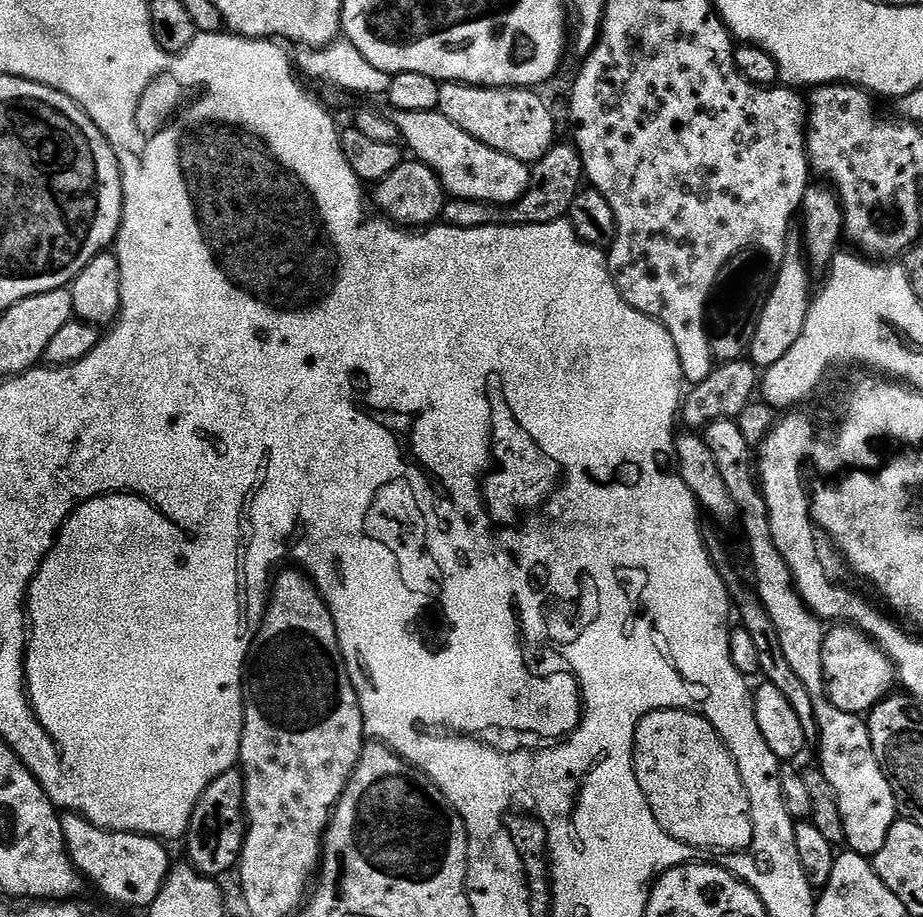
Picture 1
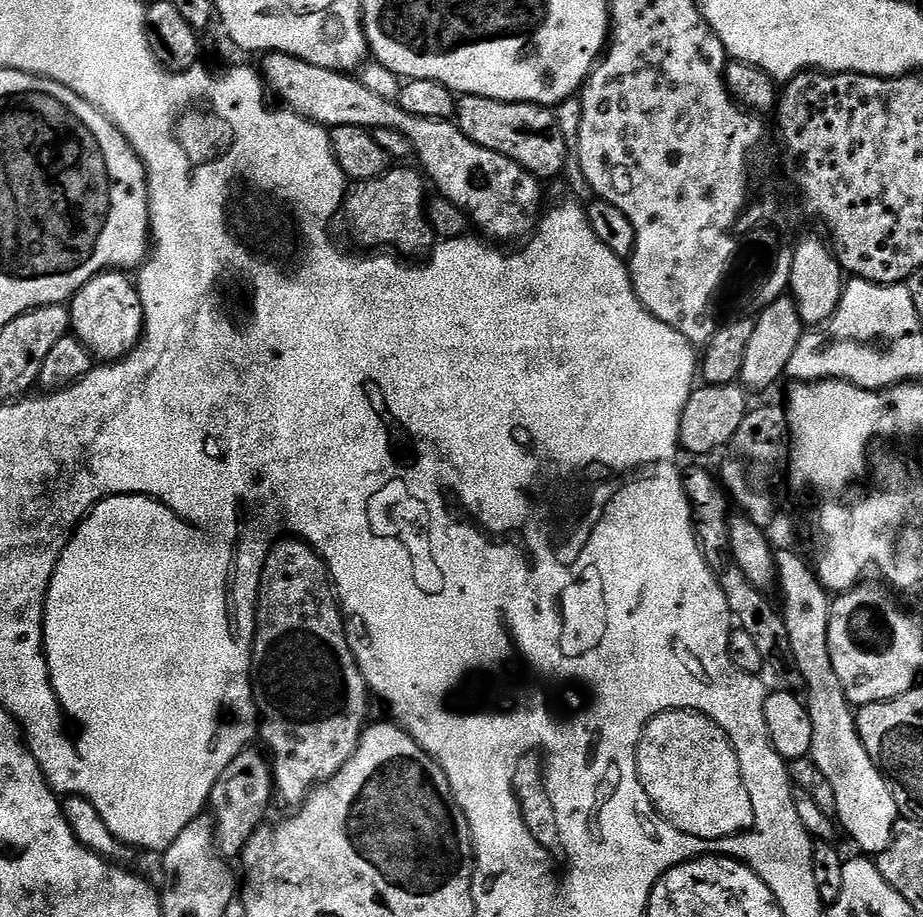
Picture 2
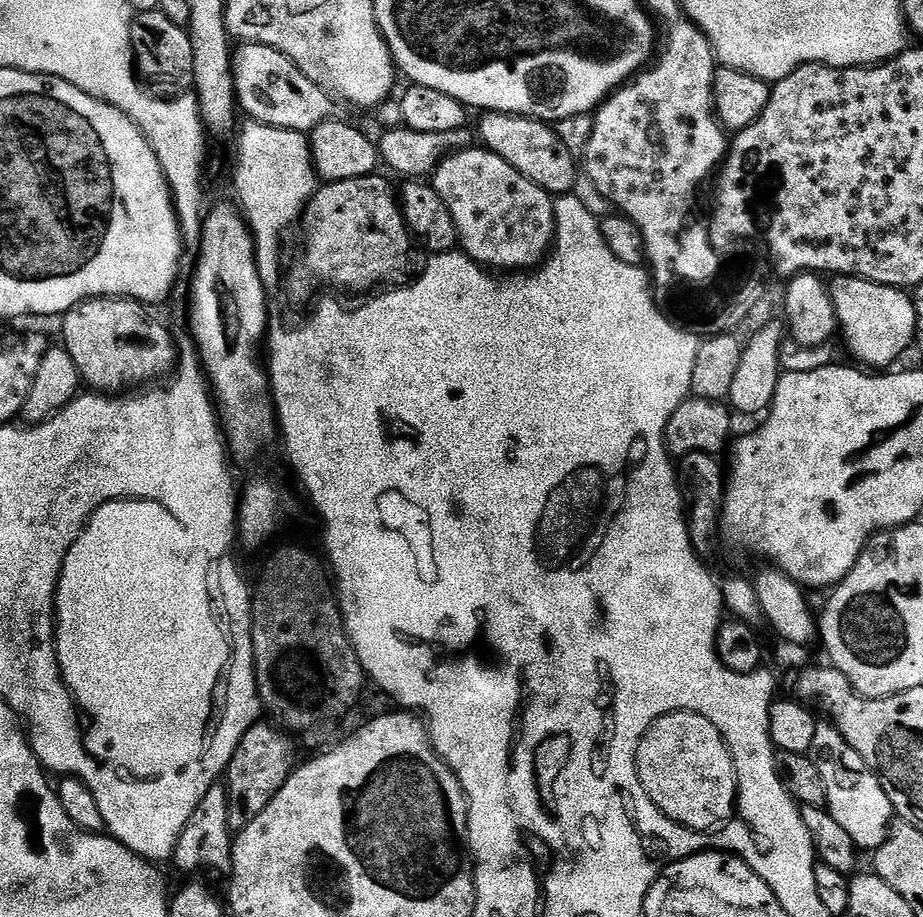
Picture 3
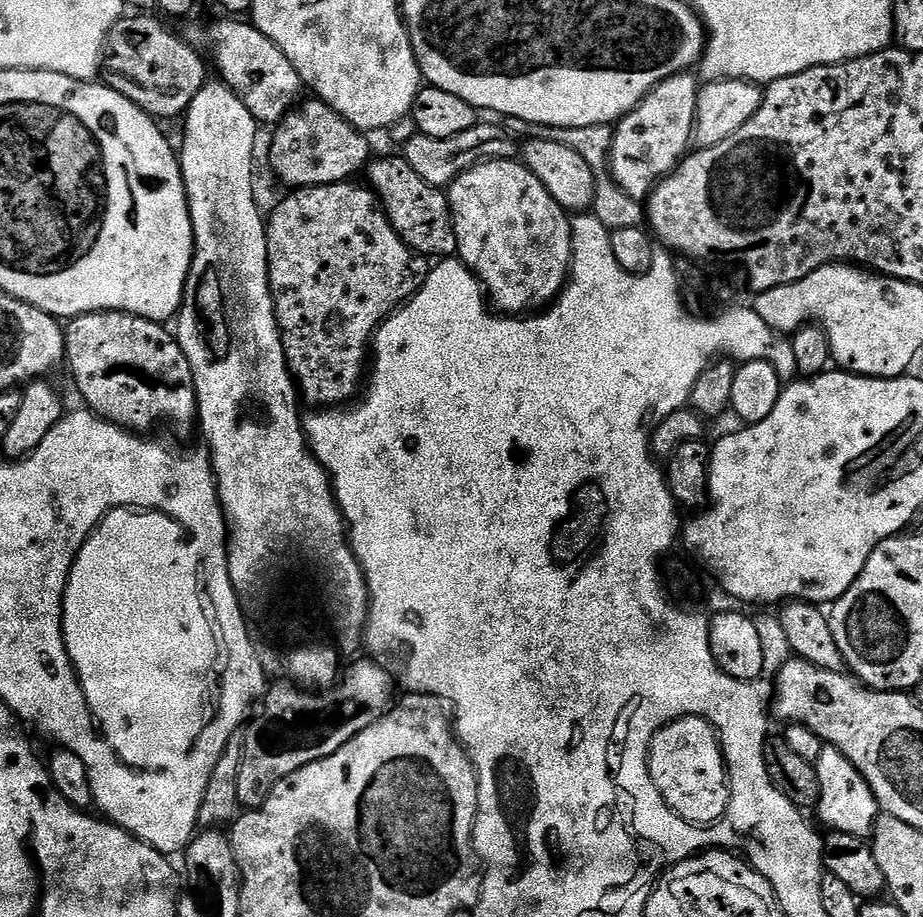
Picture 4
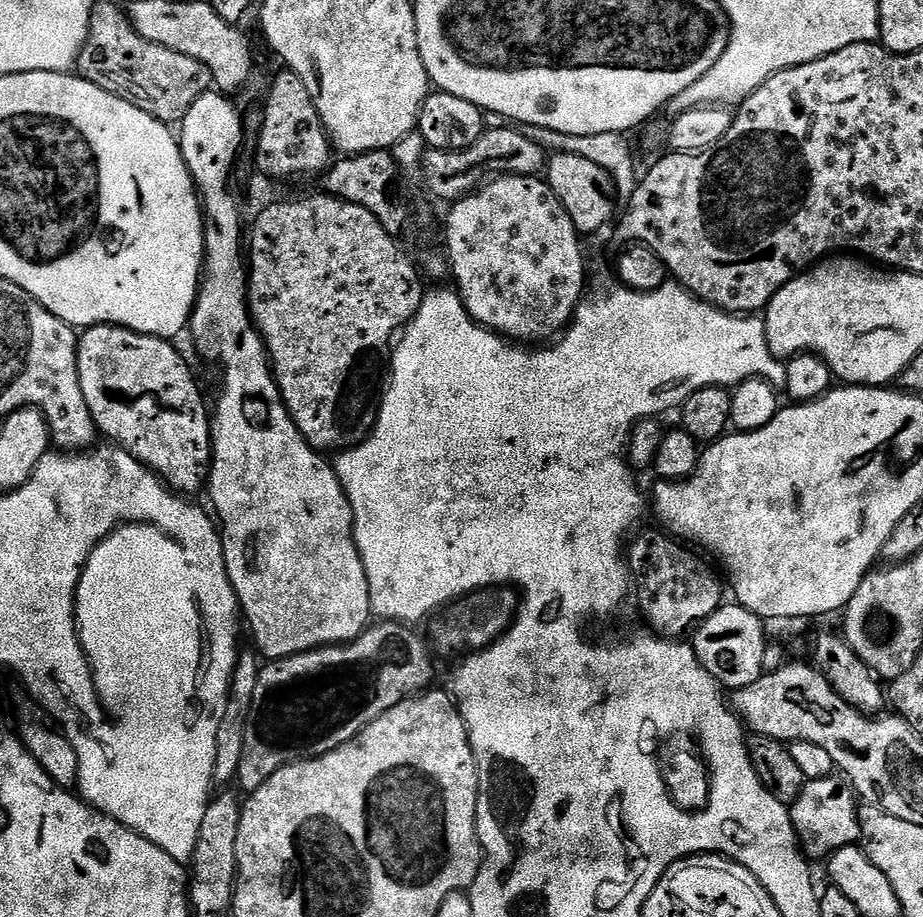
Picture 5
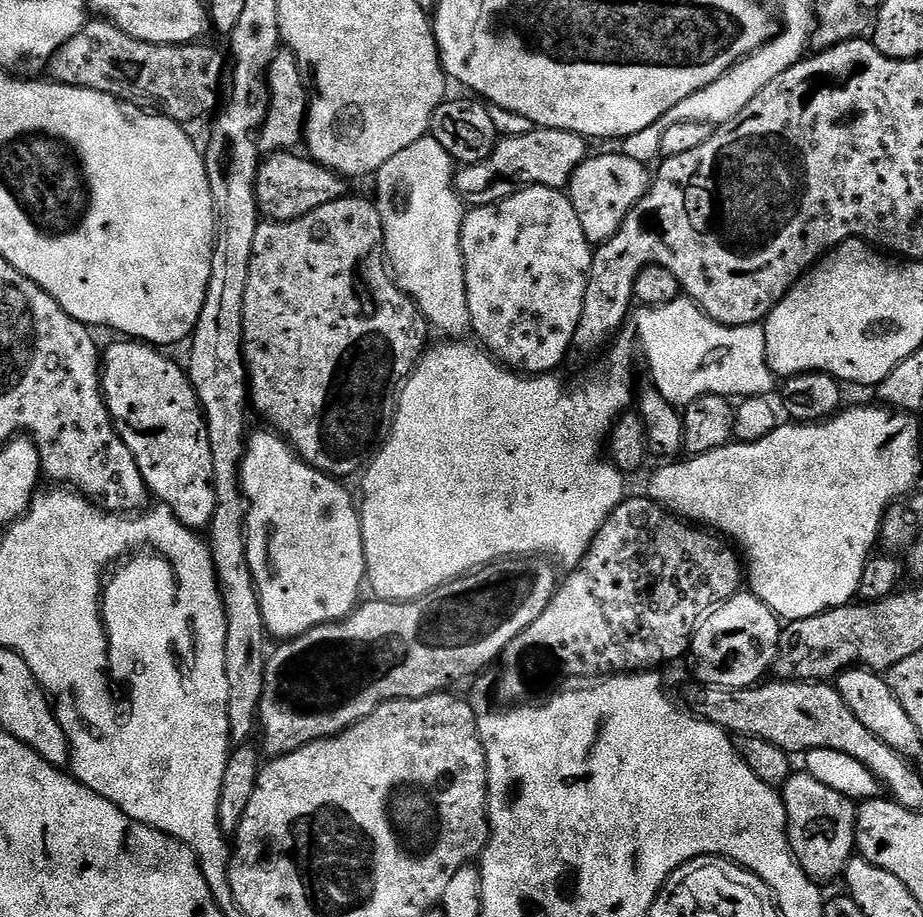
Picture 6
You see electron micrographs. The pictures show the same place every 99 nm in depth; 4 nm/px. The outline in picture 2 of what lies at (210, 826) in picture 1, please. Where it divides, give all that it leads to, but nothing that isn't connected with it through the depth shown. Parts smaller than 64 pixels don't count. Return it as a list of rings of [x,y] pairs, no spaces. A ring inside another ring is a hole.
[[[245,750],[232,759],[222,770],[218,782],[212,787],[210,815],[216,826],[216,849],[225,858],[239,857],[256,829],[265,823],[268,803],[274,800],[272,769],[263,751]]]

